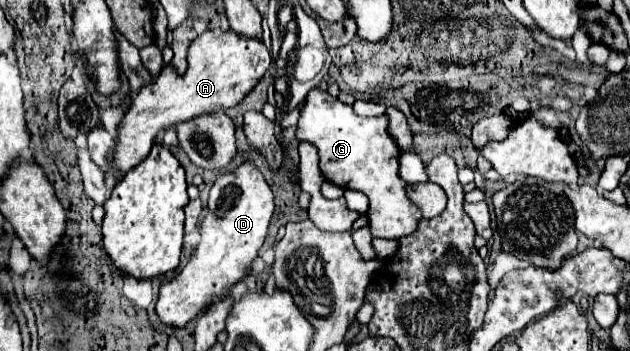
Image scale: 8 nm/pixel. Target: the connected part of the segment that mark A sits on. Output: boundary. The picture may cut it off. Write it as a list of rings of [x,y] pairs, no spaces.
[[[207,29],[191,43],[187,63],[189,67],[183,77],[177,77],[175,69],[171,65],[165,65],[159,77],[153,81],[153,85],[145,85],[145,89],[141,89],[141,93],[137,93],[137,97],[133,99],[129,113],[119,123],[119,141],[113,147],[109,169],[103,173],[107,189],[115,185],[115,171],[125,175],[129,169],[133,169],[147,157],[159,129],[167,129],[175,123],[189,121],[201,113],[213,113],[219,109],[239,105],[243,97],[253,91],[253,87],[269,69],[271,55],[261,39],[241,37],[231,29],[221,31],[219,35]]]

